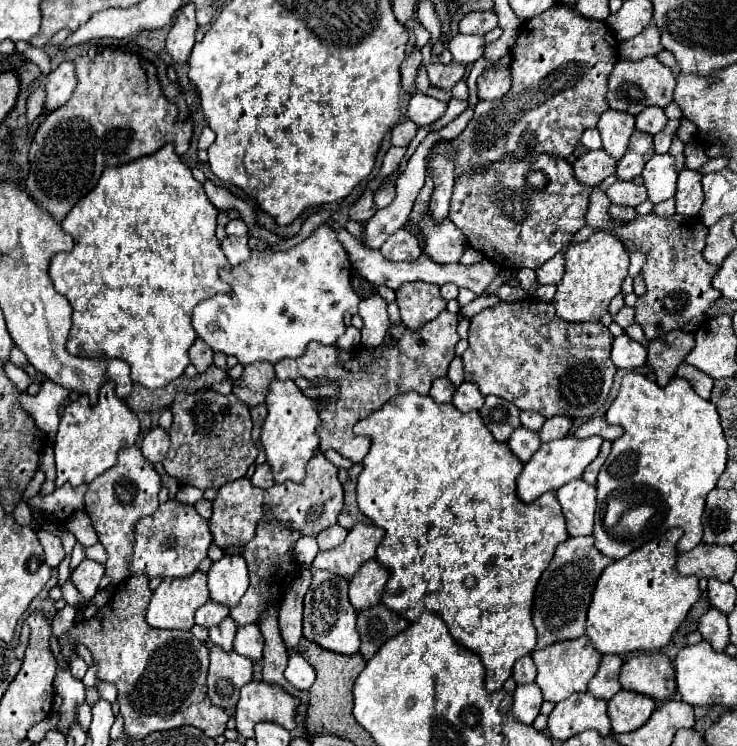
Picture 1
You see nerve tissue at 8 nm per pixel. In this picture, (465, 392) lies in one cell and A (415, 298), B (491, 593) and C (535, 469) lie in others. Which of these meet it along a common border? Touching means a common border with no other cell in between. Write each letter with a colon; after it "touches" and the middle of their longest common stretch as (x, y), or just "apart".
A: apart
B: touches (462, 411)
C: apart

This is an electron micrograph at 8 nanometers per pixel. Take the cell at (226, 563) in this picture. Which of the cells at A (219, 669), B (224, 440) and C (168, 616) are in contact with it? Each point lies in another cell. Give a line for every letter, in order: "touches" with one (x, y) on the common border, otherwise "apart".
A: apart
B: apart
C: touches (208, 587)

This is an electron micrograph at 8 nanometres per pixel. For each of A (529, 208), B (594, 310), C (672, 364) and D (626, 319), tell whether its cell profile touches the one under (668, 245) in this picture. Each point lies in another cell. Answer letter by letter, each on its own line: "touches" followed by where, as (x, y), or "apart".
A: touches (589, 205)
B: touches (616, 238)
C: touches (665, 334)
D: touches (634, 315)

